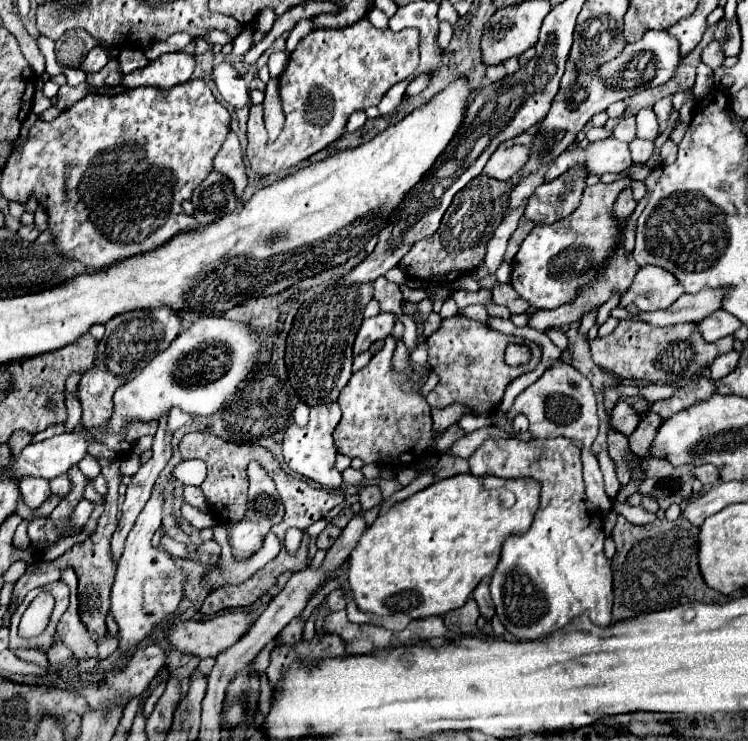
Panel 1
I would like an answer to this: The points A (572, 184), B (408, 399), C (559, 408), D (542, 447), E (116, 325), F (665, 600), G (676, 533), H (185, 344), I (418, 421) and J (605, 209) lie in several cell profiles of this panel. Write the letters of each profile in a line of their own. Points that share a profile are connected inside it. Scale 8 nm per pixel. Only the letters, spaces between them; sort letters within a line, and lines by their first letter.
A
B I
C
D
E
F G
H
J

